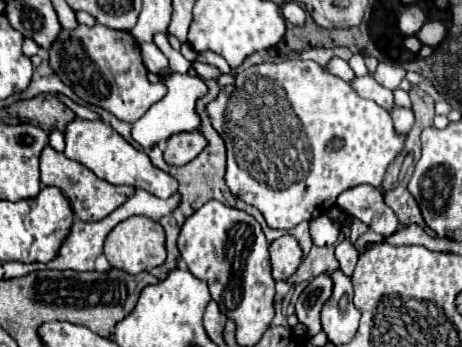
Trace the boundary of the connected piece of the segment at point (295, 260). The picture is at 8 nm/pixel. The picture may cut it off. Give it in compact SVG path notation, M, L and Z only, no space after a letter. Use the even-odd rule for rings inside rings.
M282 235L270 243L270 261L272 261L272 277L276 281L286 281L294 275L300 265L302 249L292 235Z

